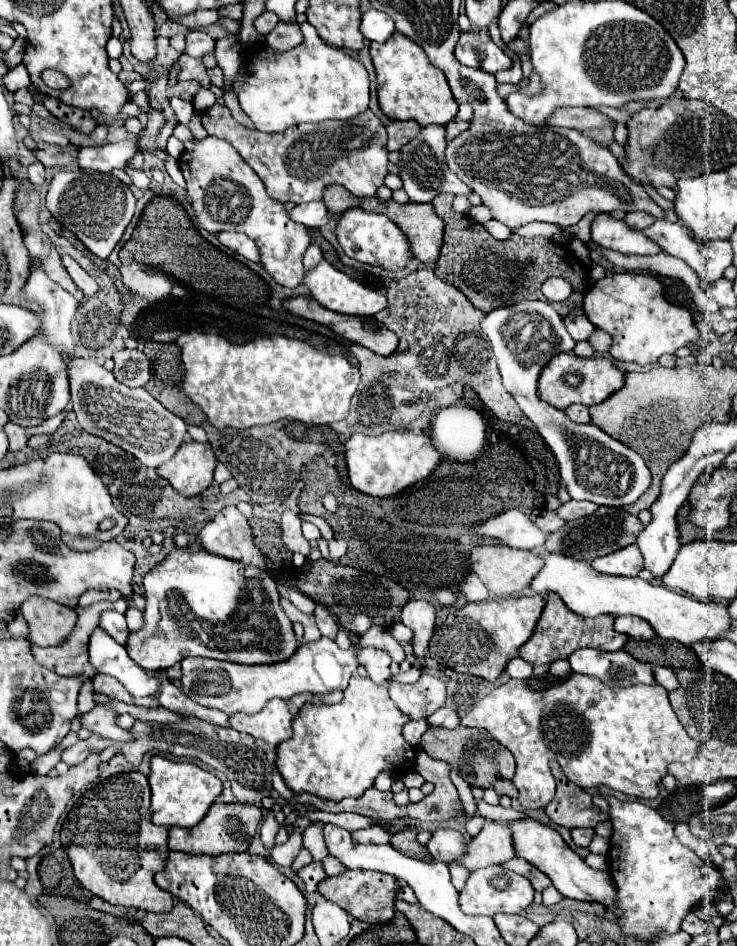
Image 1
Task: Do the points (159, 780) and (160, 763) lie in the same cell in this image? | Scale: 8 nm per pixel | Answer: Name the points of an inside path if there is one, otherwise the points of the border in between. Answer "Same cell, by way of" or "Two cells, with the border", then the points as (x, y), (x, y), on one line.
Same cell, by way of (158, 772)

